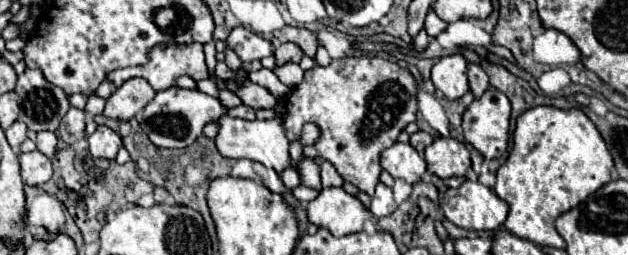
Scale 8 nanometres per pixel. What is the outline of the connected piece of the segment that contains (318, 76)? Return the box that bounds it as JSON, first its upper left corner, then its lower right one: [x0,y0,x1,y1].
[284,57,416,197]

